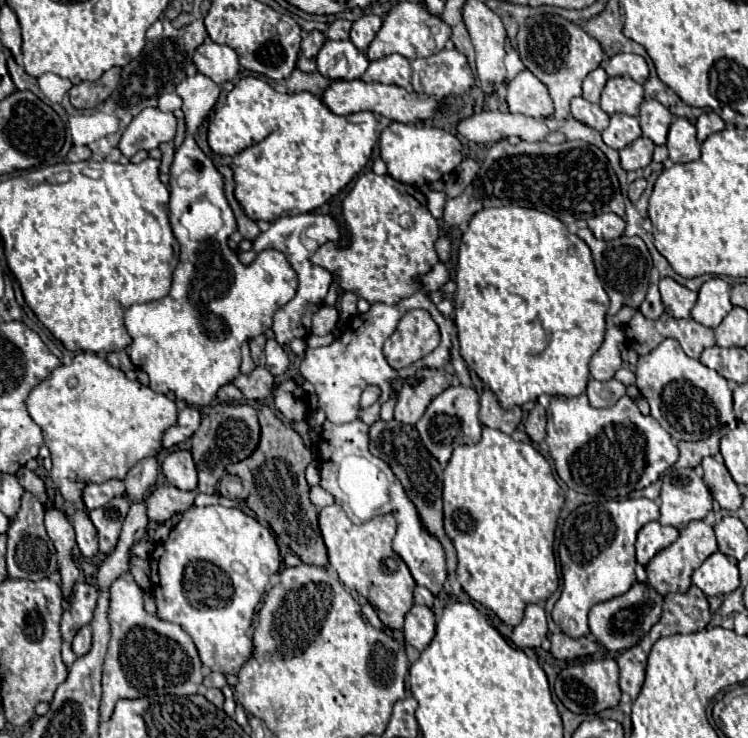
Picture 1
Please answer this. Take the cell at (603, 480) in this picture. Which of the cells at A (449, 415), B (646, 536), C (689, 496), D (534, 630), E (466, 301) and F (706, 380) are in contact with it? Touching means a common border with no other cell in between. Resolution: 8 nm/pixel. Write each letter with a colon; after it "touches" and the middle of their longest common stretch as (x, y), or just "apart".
A: apart
B: apart
C: touches (666, 470)
D: apart
E: touches (568, 396)
F: touches (663, 427)

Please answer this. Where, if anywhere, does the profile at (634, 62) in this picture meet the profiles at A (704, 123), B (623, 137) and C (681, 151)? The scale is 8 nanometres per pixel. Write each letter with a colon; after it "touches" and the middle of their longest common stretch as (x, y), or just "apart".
A: apart
B: apart
C: apart

